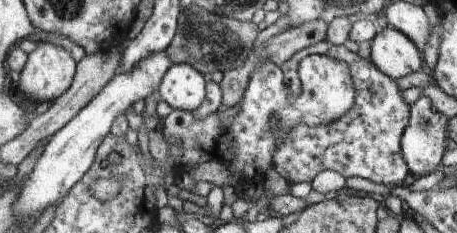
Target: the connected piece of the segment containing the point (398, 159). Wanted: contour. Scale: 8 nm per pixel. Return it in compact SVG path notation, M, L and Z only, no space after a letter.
M326 39L312 47L299 51L281 65L285 84L290 91L302 91L302 81L296 74L297 63L308 55L326 54L331 58L346 62L357 91L355 106L341 119L329 126L309 127L305 124L292 126L284 135L283 142L277 147L273 165L292 184L312 183L323 171L334 170L344 177L364 177L374 183L400 186L408 177L409 164L403 155L401 141L409 126L412 105L404 99L402 89L396 85L376 64L363 59L346 45L338 45Z

